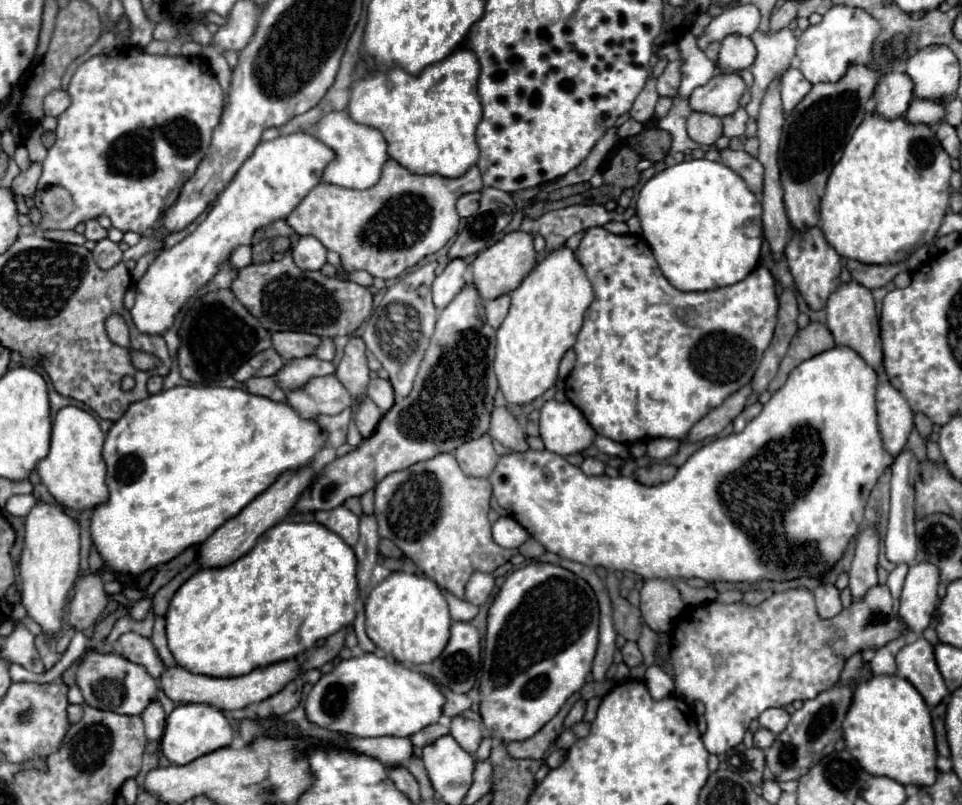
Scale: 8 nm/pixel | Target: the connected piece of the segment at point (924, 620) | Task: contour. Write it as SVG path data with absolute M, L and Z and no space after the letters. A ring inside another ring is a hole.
M930 562L912 564L900 598L900 618L912 632L922 632L930 626L932 612L938 604L940 570Z

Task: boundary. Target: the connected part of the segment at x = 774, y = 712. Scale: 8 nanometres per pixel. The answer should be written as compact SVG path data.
M768 708L768 710L764 710L764 712L760 714L760 718L758 718L760 726L762 726L762 728L768 728L768 730L774 732L774 734L780 734L780 732L786 728L788 720L790 720L790 716L788 716L788 712L784 712L782 708Z

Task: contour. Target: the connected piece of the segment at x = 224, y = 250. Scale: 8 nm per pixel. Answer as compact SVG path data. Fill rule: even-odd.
M296 132L260 142L232 182L218 194L212 210L198 228L176 246L164 248L138 280L136 304L130 310L136 328L142 334L162 336L174 324L180 308L216 276L238 246L250 246L258 228L286 218L302 198L320 184L322 172L332 156L334 152L320 144L310 132Z

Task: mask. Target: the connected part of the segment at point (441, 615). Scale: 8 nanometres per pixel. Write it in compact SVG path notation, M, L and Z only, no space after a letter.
M392 572L366 600L366 632L370 640L398 662L420 666L436 660L448 644L450 624L448 604L436 582L426 576Z

